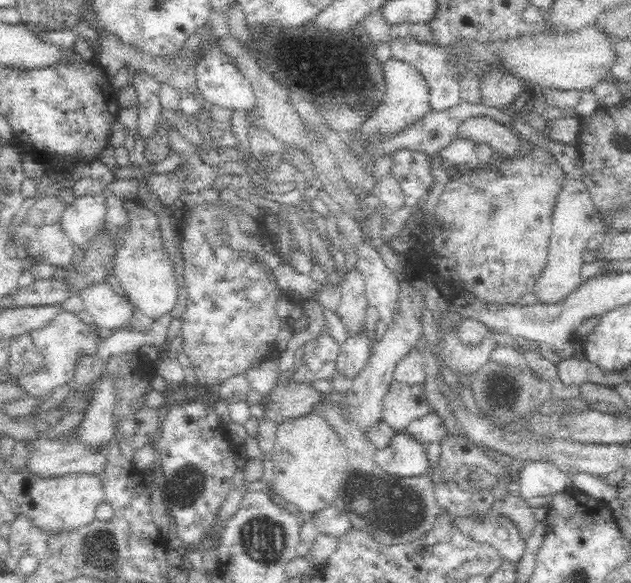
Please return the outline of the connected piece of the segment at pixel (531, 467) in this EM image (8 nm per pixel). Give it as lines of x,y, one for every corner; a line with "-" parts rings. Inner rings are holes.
530,461
522,471
518,482
524,498
548,495
550,492
570,487
571,474
560,470
552,461

